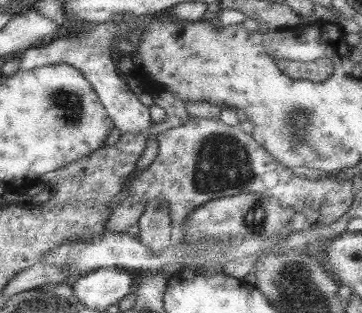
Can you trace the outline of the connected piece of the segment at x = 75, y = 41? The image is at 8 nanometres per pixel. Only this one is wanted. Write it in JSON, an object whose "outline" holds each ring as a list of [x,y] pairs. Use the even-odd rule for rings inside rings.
{"outline":[[[110,20],[84,26],[79,34],[49,40],[43,47],[30,46],[23,50],[19,54],[17,69],[25,71],[49,64],[69,64],[85,76],[85,80],[89,82],[112,125],[121,135],[145,131],[152,123],[148,108],[125,85],[126,78],[115,68],[111,58],[111,50],[118,45],[124,31],[122,24],[118,25]]]}

